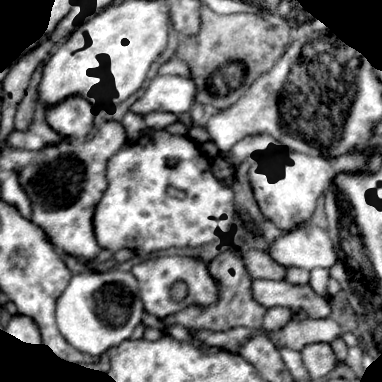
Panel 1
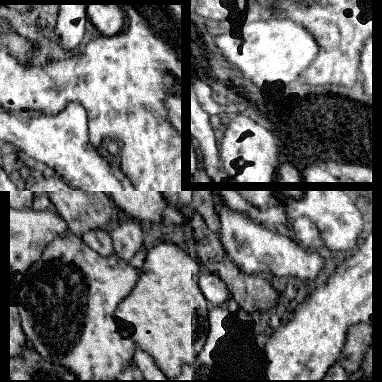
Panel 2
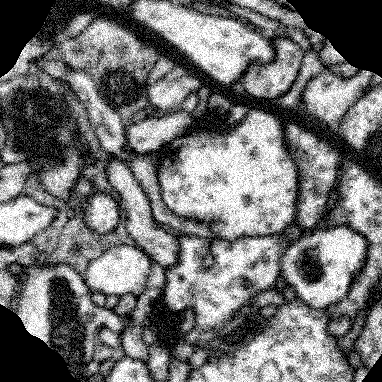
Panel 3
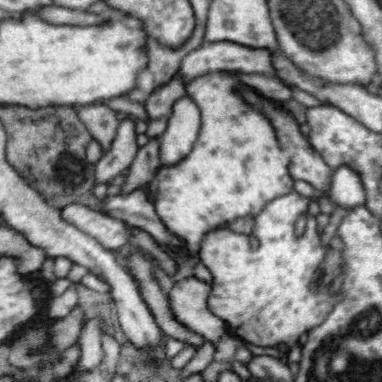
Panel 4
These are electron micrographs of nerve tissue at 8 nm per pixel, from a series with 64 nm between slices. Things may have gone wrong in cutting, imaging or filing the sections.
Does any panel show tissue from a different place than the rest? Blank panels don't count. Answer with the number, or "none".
2

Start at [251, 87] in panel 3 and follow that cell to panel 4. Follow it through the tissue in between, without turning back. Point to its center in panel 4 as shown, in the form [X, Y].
[167, 15]

